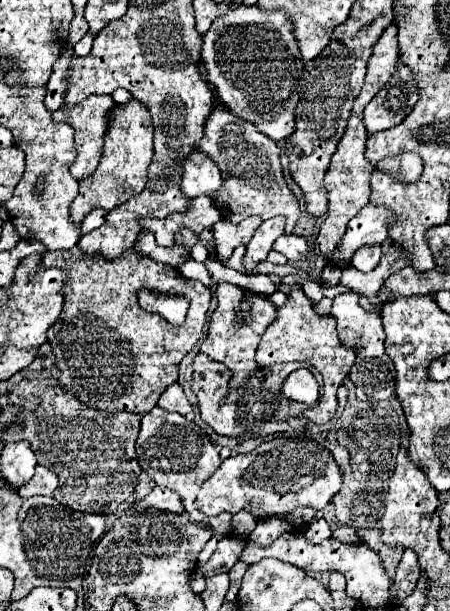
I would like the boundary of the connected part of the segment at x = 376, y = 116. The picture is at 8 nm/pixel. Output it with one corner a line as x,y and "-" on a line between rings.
401,65
397,69
397,73
391,77
391,83
387,83
377,95
375,99
365,107
363,111
363,123
365,123
365,129
369,135
373,133
379,133
379,131
385,131
385,129
391,129
395,125
399,125
413,109
413,105
417,103
419,95
417,95
417,85
413,83
413,75
409,71
409,67

